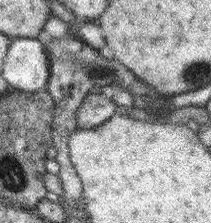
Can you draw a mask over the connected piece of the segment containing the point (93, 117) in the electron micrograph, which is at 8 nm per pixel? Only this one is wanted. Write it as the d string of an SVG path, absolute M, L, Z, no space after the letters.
M103 93L88 94L77 109L77 125L93 129L115 115L116 104Z

